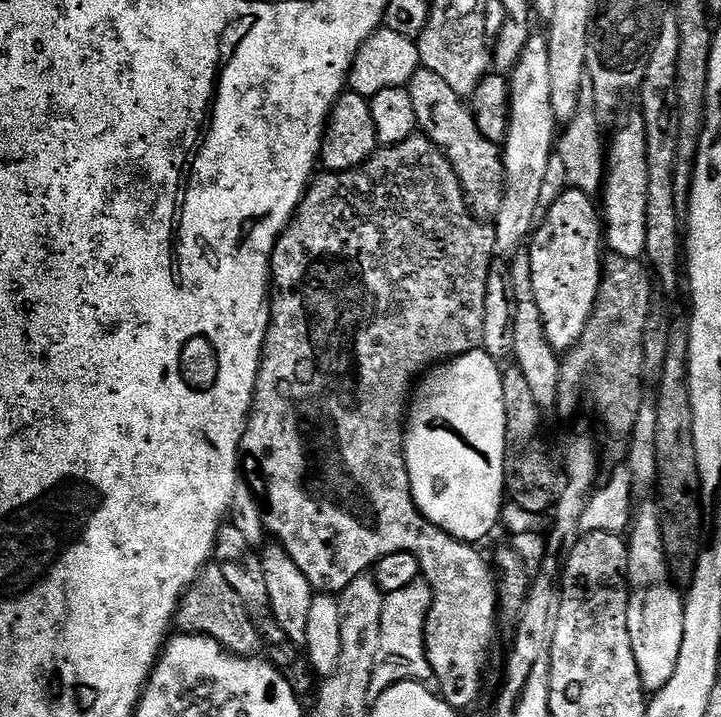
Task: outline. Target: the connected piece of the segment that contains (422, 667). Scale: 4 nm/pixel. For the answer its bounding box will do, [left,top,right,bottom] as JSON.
[370,578,434,697]

